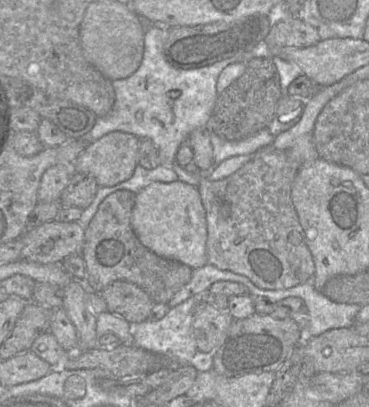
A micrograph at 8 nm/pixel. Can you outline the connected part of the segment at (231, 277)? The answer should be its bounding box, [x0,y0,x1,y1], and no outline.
[167,263,271,308]

